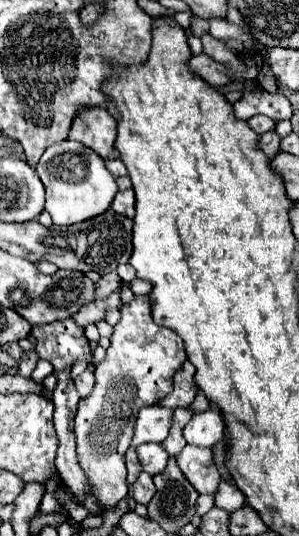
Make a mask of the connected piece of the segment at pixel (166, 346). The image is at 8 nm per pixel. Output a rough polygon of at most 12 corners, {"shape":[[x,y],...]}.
{"shape":[[147,295],[121,307],[79,401],[79,465],[103,507],[127,497],[135,415],[171,393],[183,339]]}

